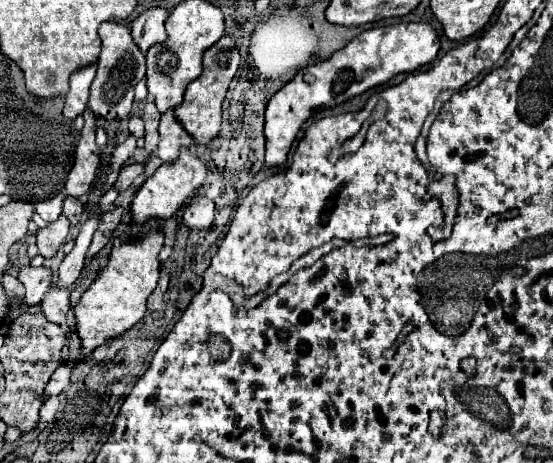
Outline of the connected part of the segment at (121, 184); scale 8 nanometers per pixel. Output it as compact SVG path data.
M130 164L130 166L124 166L124 168L120 170L116 182L114 182L114 188L116 188L118 192L124 192L128 186L134 184L134 180L136 180L142 172L144 172L144 166L142 166L142 164Z

